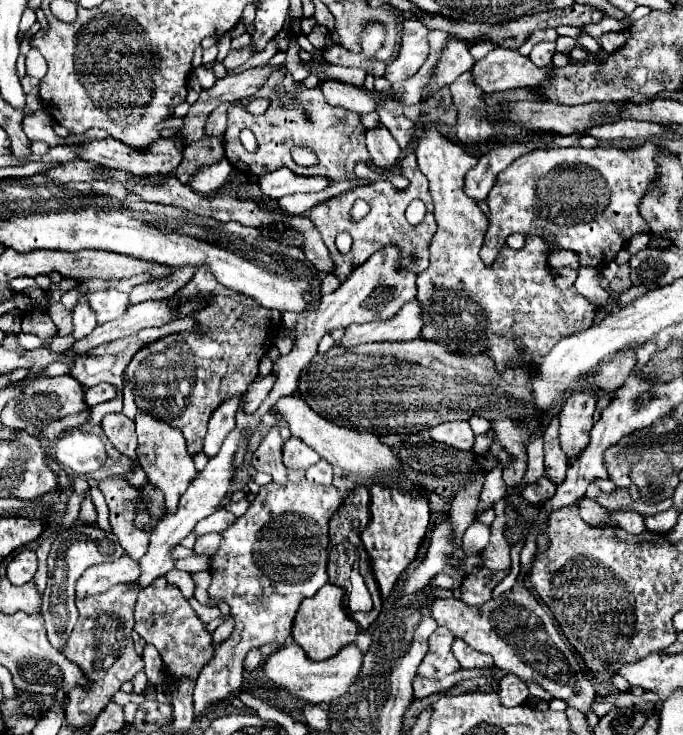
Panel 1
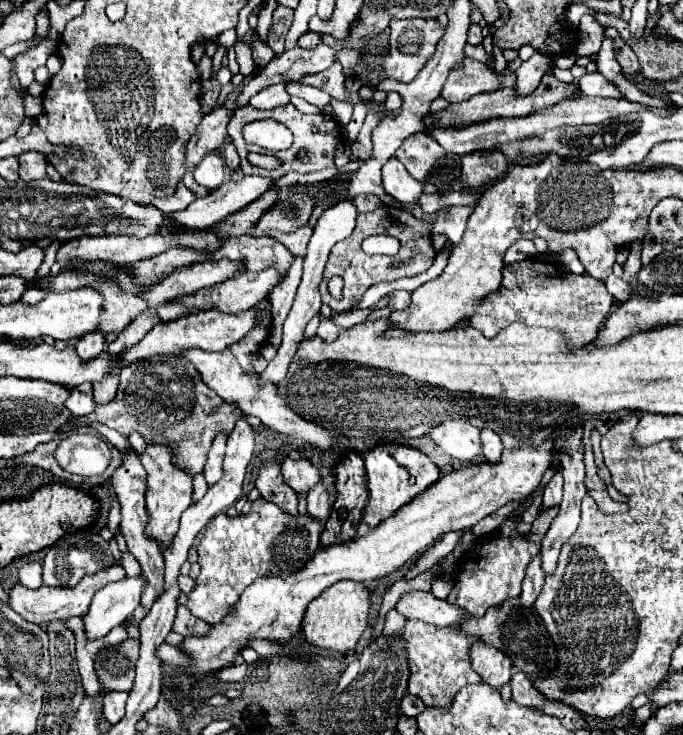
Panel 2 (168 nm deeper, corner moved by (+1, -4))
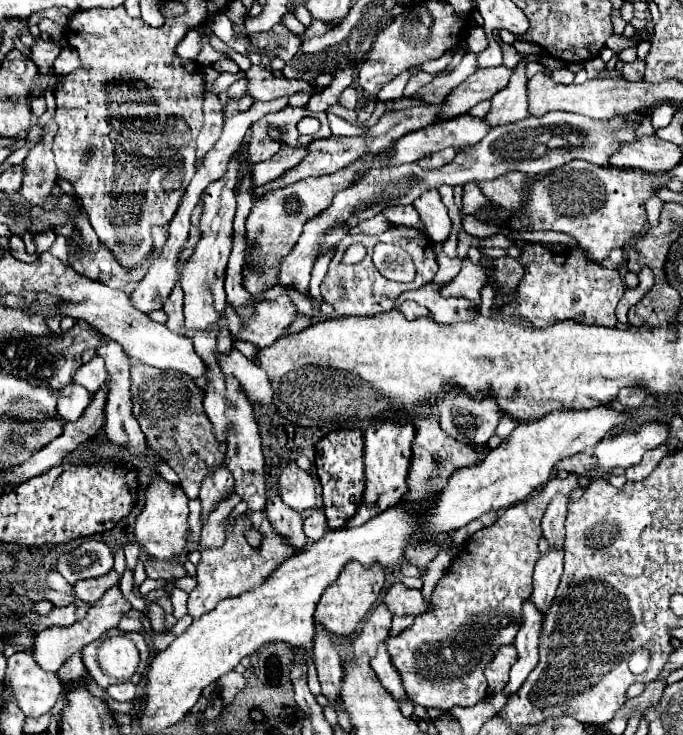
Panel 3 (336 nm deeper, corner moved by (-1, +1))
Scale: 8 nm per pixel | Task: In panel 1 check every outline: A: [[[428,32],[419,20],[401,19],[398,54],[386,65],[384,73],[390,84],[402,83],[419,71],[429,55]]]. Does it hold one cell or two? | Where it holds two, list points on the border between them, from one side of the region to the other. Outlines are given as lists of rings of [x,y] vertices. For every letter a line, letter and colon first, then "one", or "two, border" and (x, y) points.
A: one

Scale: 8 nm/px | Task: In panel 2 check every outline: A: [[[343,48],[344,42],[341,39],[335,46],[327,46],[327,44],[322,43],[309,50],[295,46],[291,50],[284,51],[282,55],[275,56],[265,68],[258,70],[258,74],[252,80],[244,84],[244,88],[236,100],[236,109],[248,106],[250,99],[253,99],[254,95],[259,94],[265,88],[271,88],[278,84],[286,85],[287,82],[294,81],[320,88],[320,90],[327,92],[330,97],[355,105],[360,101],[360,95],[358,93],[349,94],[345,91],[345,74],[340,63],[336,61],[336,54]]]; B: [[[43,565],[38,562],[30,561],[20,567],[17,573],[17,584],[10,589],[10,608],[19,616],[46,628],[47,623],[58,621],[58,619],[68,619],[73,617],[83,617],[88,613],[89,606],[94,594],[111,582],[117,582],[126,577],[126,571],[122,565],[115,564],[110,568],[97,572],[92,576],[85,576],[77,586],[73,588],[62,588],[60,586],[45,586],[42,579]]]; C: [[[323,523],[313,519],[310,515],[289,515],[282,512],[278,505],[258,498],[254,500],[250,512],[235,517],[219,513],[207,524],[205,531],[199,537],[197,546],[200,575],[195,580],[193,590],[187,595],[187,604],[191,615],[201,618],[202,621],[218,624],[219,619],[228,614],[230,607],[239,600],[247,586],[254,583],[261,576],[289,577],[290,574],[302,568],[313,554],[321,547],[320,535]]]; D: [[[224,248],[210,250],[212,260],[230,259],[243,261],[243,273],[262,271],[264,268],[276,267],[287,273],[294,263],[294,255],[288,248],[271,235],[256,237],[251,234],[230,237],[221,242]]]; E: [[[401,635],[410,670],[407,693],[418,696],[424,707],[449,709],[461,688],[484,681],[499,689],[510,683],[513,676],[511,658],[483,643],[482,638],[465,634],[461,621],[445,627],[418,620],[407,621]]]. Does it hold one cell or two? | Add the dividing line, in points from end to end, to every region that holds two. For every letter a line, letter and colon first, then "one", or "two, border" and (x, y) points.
A: two, border (336, 62), (327, 69), (303, 76), (299, 81)
B: two, border (17, 582), (31, 588), (43, 585)
C: one
D: one
E: two, border (482, 643), (476, 643), (469, 653), (471, 667), (482, 680)

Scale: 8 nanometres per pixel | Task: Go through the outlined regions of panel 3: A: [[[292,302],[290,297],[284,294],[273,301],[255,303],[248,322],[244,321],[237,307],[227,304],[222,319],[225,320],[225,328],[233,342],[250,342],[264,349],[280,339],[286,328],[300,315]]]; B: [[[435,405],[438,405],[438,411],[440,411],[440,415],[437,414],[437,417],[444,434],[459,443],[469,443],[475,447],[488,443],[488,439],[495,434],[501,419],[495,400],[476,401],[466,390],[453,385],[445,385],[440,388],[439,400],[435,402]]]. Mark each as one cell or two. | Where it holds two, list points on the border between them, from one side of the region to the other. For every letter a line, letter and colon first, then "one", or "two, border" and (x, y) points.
A: one
B: one

